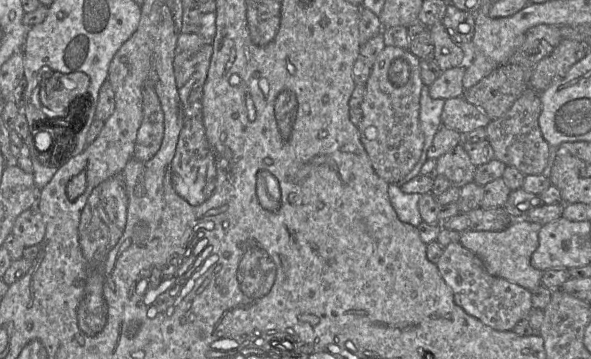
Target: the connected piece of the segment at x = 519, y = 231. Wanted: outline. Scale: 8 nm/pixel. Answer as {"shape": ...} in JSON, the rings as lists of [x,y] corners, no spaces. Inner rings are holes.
{"shape":[[[514,219],[505,230],[500,232],[465,231],[461,233],[459,243],[482,260],[490,275],[504,278],[528,291],[533,291],[541,285],[542,272],[530,263],[531,256],[538,247],[541,227],[525,219]]]}

